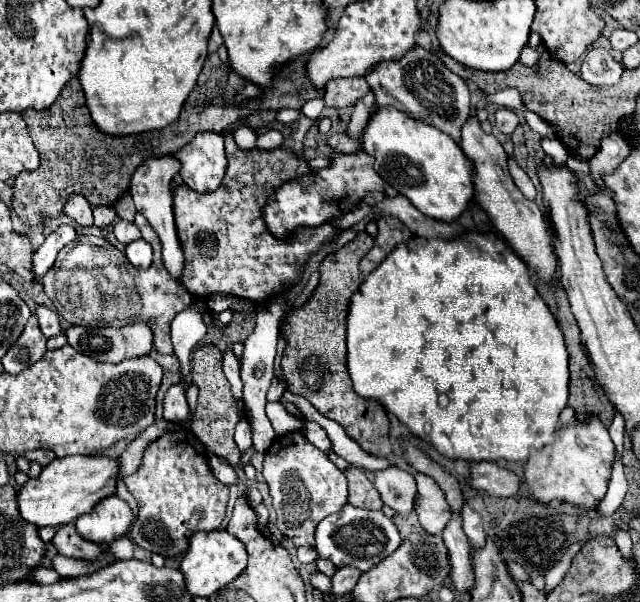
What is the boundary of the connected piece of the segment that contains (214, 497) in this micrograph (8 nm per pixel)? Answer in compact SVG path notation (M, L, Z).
M189 429L165 433L143 451L143 461L133 475L123 481L139 503L139 519L133 525L133 543L163 557L185 553L189 539L197 531L215 531L225 519L229 487L211 471L203 443Z

